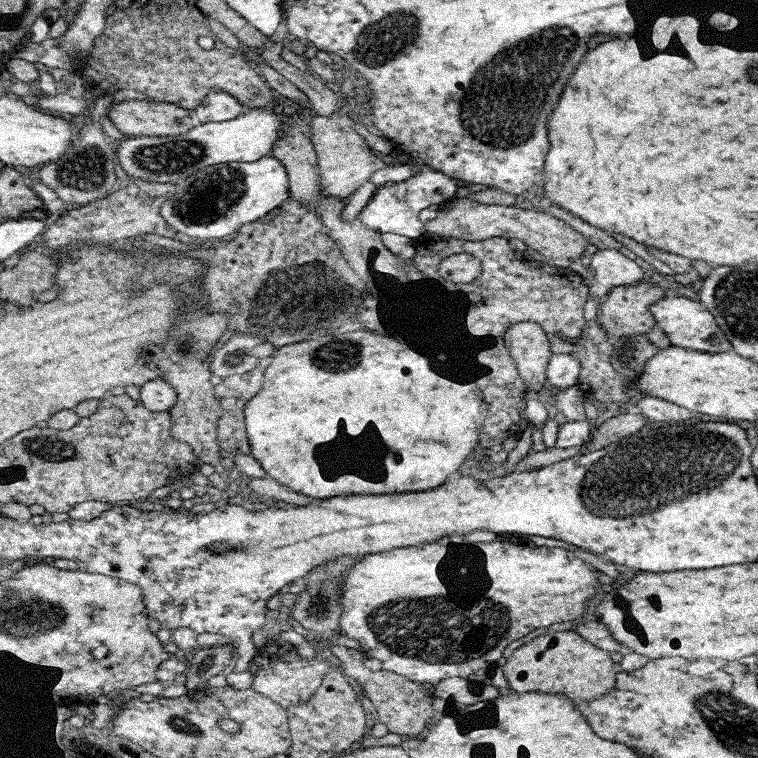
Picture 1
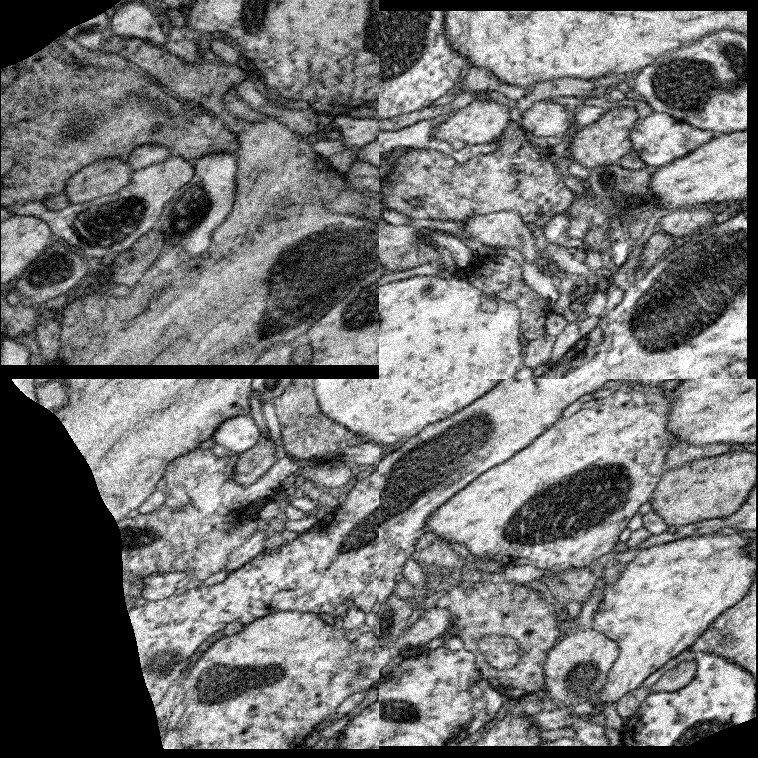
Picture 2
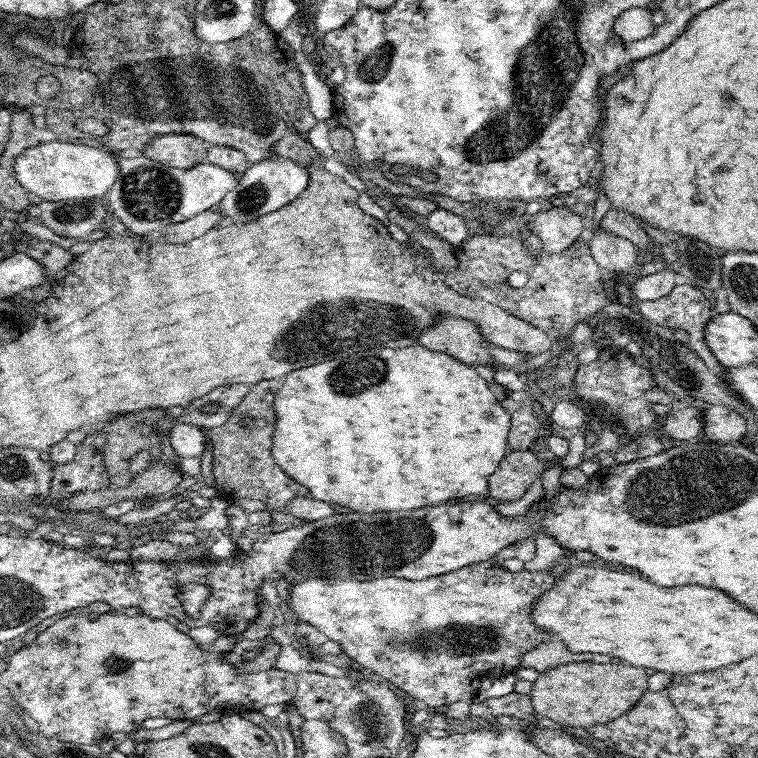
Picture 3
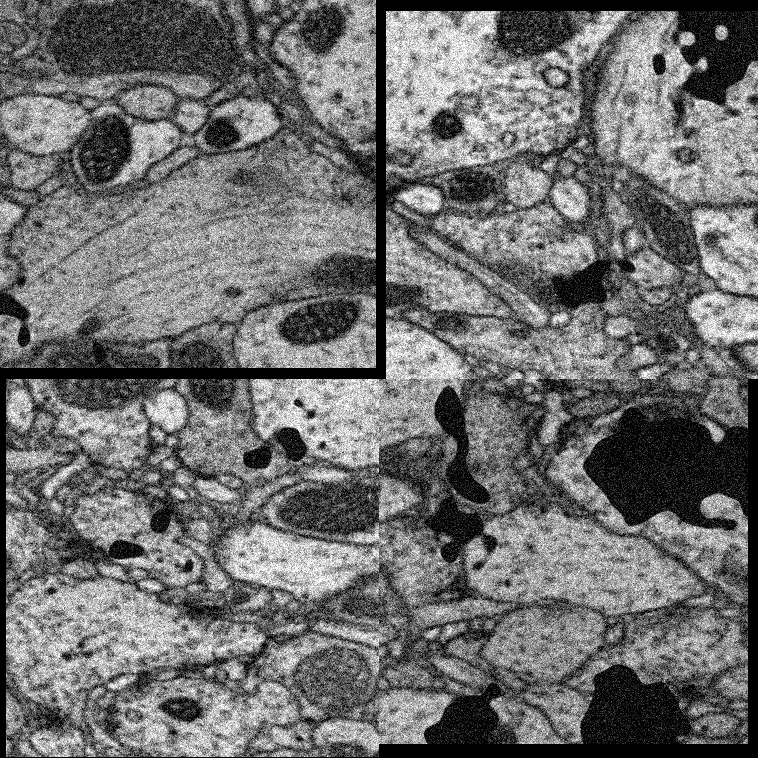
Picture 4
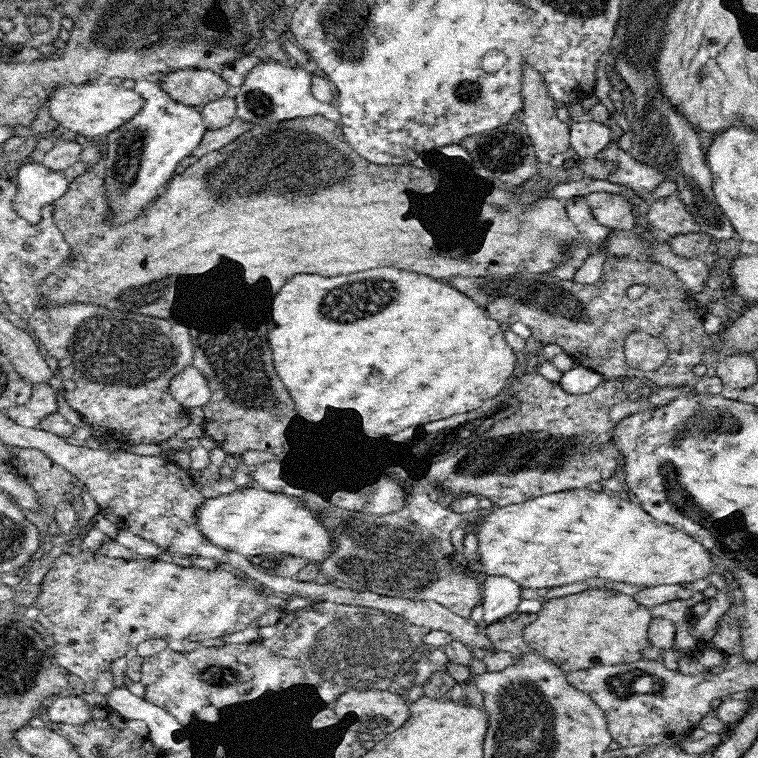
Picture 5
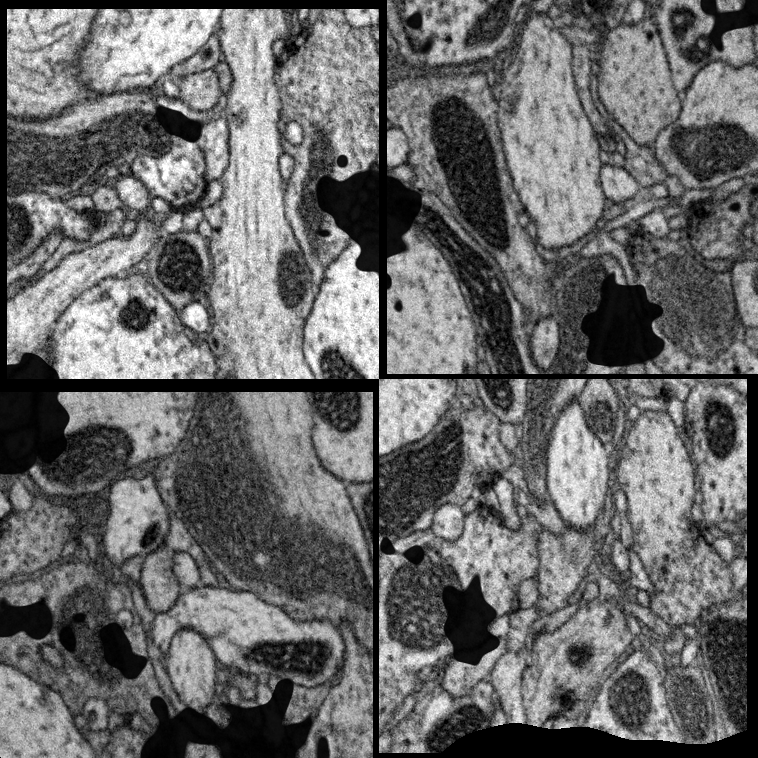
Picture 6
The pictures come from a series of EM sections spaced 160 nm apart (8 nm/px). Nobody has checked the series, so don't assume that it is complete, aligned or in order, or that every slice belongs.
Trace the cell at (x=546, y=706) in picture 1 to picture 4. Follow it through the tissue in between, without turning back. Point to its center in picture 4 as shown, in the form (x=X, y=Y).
(x=413, y=733)

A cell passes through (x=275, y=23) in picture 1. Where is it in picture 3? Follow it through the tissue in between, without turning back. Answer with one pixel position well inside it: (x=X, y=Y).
(x=278, y=12)

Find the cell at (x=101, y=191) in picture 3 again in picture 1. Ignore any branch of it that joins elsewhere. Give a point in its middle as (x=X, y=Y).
(x=20, y=136)

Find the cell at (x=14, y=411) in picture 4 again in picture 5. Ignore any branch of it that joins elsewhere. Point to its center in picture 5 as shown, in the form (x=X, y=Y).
(x=44, y=403)

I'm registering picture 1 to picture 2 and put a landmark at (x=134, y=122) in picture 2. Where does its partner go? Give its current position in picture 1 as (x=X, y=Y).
(x=223, y=86)

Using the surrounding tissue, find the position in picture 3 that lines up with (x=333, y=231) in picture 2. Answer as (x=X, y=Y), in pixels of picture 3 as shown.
(x=353, y=294)

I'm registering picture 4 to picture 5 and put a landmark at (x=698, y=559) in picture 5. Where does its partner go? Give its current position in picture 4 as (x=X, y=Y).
(x=660, y=576)

